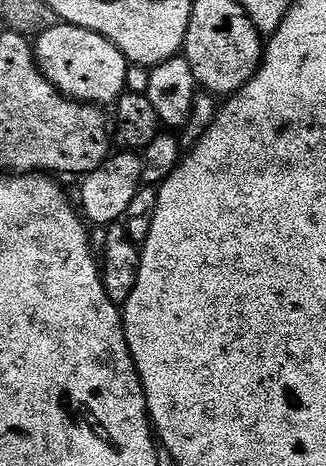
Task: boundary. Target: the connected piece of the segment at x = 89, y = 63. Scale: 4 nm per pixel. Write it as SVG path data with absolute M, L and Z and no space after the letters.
M65 22L55 25L55 28L50 28L47 32L37 33L33 53L38 61L38 69L54 88L71 100L99 106L113 105L128 88L126 55L108 38L92 30Z

